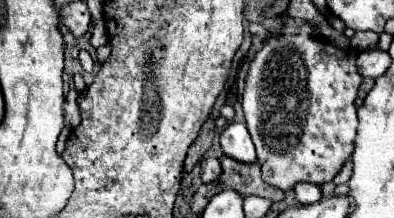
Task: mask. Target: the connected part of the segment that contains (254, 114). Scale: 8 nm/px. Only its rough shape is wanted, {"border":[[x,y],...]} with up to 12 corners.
{"border":[[284,19],[244,119],[262,179],[332,181],[350,159],[356,55]]}

